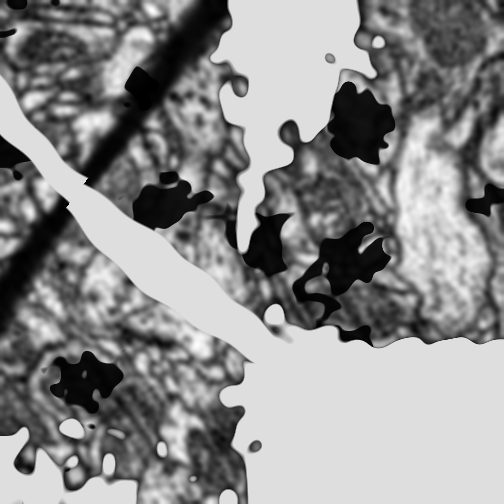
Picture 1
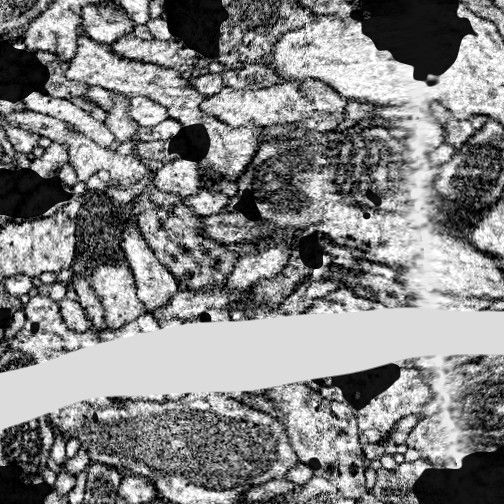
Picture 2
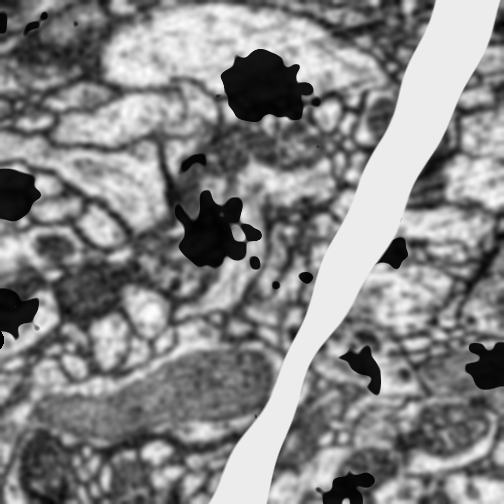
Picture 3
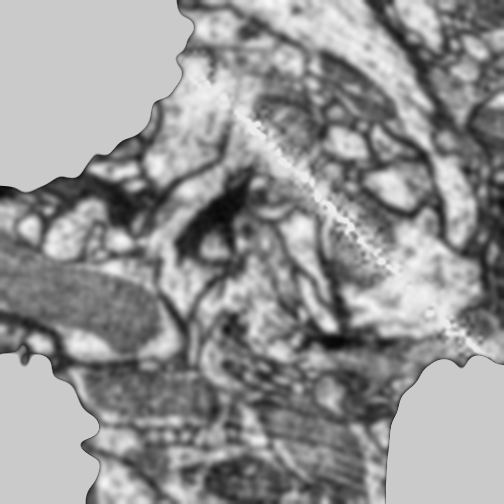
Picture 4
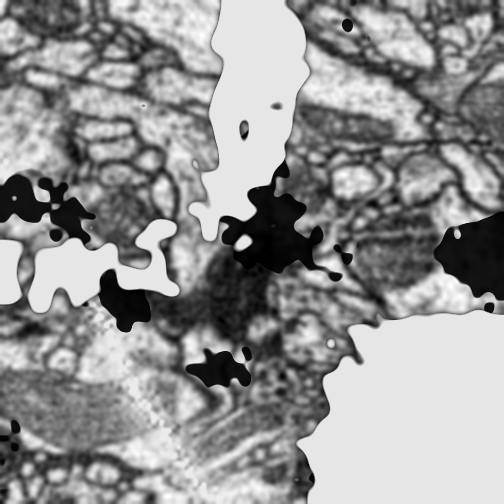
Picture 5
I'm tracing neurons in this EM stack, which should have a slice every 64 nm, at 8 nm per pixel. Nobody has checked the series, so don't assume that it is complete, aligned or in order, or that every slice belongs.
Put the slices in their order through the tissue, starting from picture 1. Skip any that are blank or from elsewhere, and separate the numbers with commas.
1, 2, 3, 4, 5

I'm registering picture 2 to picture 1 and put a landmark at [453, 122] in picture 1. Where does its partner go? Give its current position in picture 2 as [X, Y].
[330, 29]

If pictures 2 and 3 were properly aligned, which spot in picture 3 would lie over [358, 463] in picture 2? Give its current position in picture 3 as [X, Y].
[399, 361]

